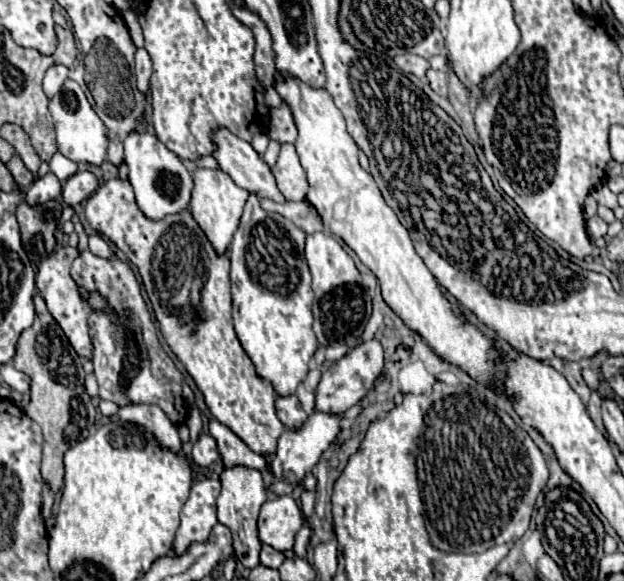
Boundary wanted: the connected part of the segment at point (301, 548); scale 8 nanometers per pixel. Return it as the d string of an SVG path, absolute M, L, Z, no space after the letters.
M303 526L303 528L297 532L293 550L295 550L295 554L297 554L299 558L305 558L305 556L307 556L307 548L309 548L309 540L311 540L311 536L313 536L313 530L311 530L309 526Z

